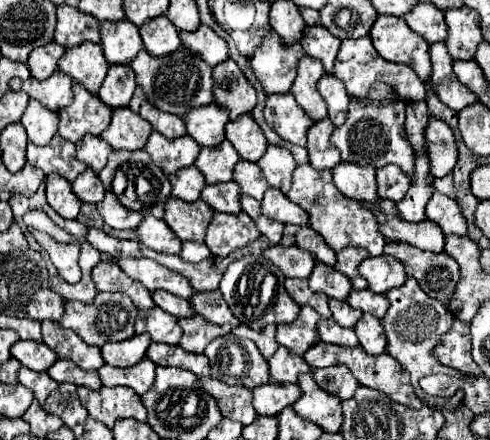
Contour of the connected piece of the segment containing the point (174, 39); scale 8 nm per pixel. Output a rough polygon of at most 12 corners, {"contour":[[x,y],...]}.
{"contour":[[166,16],[140,26],[150,56],[166,56],[180,46],[178,30]]}

